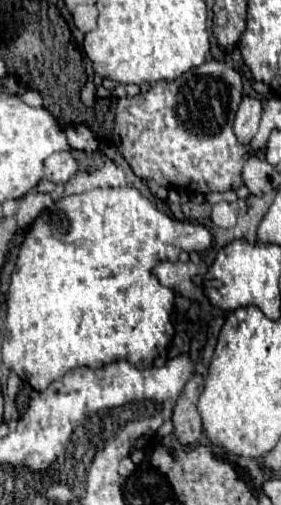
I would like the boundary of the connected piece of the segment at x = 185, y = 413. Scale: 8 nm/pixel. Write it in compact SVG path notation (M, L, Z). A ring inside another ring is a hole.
M195 374L183 388L175 408L173 408L173 426L175 436L183 446L195 444L201 436L201 418L197 412L197 402L203 392L203 376Z

